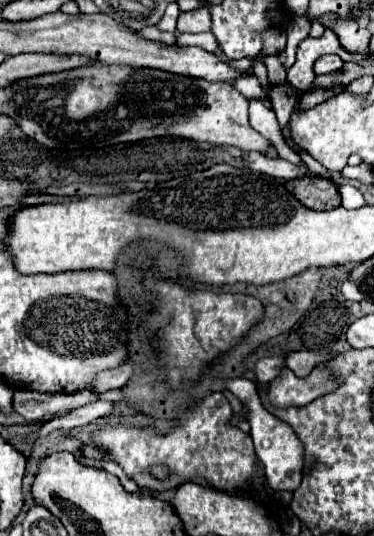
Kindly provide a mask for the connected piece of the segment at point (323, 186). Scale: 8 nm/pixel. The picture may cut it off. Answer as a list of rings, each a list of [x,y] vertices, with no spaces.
[[[300,177],[300,179],[288,181],[286,187],[302,205],[306,205],[310,209],[324,211],[324,209],[340,207],[340,203],[342,203],[338,185],[330,179]]]

